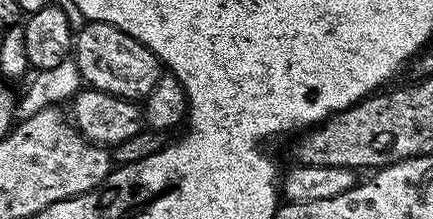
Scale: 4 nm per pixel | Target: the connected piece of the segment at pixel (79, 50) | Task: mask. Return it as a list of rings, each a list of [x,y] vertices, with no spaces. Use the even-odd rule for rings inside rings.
[[[85,20],[82,28],[75,30],[74,60],[87,88],[134,102],[150,95],[162,74],[162,62],[156,58],[154,51],[150,51],[150,47],[126,35],[126,31],[101,21]]]

